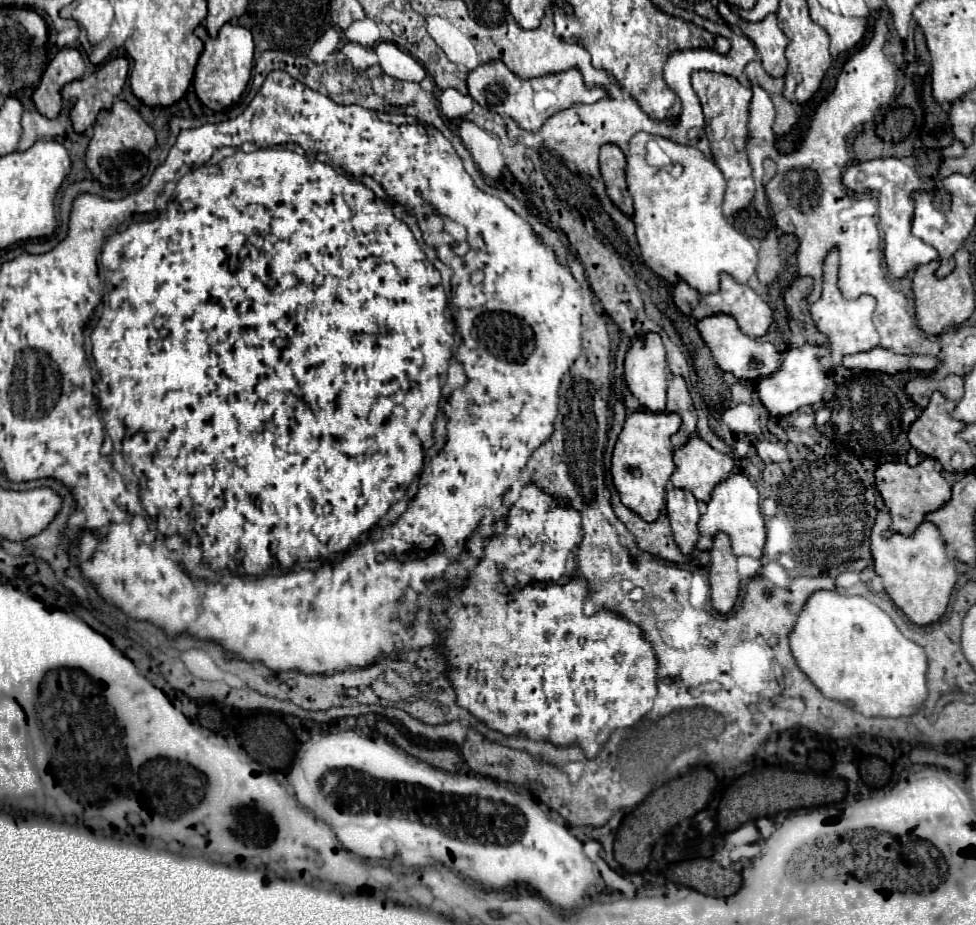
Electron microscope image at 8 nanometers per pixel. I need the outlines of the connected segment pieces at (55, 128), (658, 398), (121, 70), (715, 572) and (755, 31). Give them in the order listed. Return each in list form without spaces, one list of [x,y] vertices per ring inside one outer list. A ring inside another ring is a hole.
[[[63,110],[55,120],[49,120],[45,116],[41,116],[37,111],[26,111],[22,115],[22,135],[19,141],[19,152],[27,150],[29,146],[33,146],[33,142],[37,142],[39,138],[55,138],[55,136],[63,136],[65,128],[69,124],[69,112]]]
[[[645,334],[637,338],[627,352],[625,358],[625,382],[631,390],[631,394],[639,400],[641,406],[645,406],[651,412],[665,412],[665,390],[667,390],[667,358],[665,358],[665,346],[661,342],[659,334]]]
[[[113,58],[109,62],[105,62],[105,66],[101,66],[95,74],[69,82],[63,90],[61,96],[63,100],[73,100],[73,108],[71,108],[71,122],[73,122],[73,130],[77,134],[83,134],[89,126],[93,126],[97,114],[105,108],[111,108],[111,102],[119,96],[119,92],[125,86],[127,80],[127,72],[129,72],[129,62],[127,58]]]
[[[723,532],[713,538],[711,548],[711,602],[713,608],[721,614],[731,612],[739,596],[739,574],[737,574],[737,556],[731,552],[731,540]]]
[[[769,14],[765,20],[755,24],[739,20],[739,28],[755,44],[765,72],[771,76],[783,76],[787,68],[785,46],[789,40],[785,34],[781,36],[781,30],[777,28],[777,16]]]

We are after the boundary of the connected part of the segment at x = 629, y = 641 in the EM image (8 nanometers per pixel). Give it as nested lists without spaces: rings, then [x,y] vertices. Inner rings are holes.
[[[531,478],[523,490],[521,490],[521,496],[519,496],[521,504],[517,504],[517,501],[510,508],[506,516],[519,516],[521,514],[521,528],[517,530],[517,536],[513,538],[513,548],[511,548],[511,542],[507,542],[505,548],[499,546],[501,550],[501,556],[493,558],[493,556],[487,556],[483,558],[475,570],[471,572],[469,576],[469,582],[467,586],[463,588],[443,588],[439,592],[435,592],[435,598],[447,598],[447,604],[443,606],[443,616],[449,618],[449,624],[447,628],[441,628],[437,622],[431,620],[431,630],[435,632],[441,632],[443,634],[443,644],[445,644],[445,656],[449,656],[449,682],[453,684],[453,690],[455,690],[455,702],[457,706],[465,708],[467,712],[471,712],[479,722],[483,722],[487,728],[491,730],[497,730],[505,736],[517,736],[517,732],[521,732],[523,736],[529,736],[531,740],[537,740],[537,742],[551,742],[553,746],[557,748],[565,748],[565,746],[579,746],[583,752],[585,752],[585,758],[593,760],[601,750],[603,746],[607,744],[609,736],[619,730],[619,728],[631,728],[635,726],[643,716],[649,714],[649,710],[653,708],[653,700],[657,696],[657,678],[659,678],[659,664],[657,664],[657,654],[653,652],[653,644],[651,640],[647,640],[645,632],[641,632],[641,626],[639,624],[633,624],[629,620],[625,620],[621,614],[613,612],[613,610],[607,610],[607,608],[601,608],[597,610],[593,616],[585,616],[583,614],[583,602],[587,598],[587,586],[585,590],[579,592],[579,588],[575,586],[573,592],[571,590],[561,590],[565,586],[549,586],[549,588],[543,588],[543,590],[537,590],[537,588],[531,588],[529,582],[533,580],[547,580],[547,582],[557,582],[559,578],[565,578],[565,568],[567,568],[567,558],[569,554],[575,550],[575,546],[583,540],[583,524],[581,524],[581,512],[577,512],[577,508],[573,508],[569,504],[569,500],[559,500],[555,496],[551,496],[549,492],[545,492],[535,478]],[[559,594],[573,594],[579,598],[559,598]]]

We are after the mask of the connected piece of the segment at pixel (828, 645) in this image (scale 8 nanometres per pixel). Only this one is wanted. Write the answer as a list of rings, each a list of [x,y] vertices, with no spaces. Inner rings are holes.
[[[829,590],[815,592],[801,610],[789,634],[789,644],[799,668],[823,696],[845,706],[851,702],[863,716],[913,716],[929,696],[925,650],[905,638],[893,620],[863,596],[839,596]]]

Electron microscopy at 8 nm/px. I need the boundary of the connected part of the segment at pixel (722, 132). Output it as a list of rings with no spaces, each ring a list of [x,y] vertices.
[[[695,72],[691,76],[693,90],[697,92],[703,114],[707,118],[707,138],[711,144],[713,160],[721,168],[727,190],[725,190],[725,202],[723,202],[723,214],[725,218],[735,216],[739,210],[747,208],[753,200],[755,186],[751,176],[751,164],[747,158],[747,140],[749,140],[749,100],[751,100],[751,88],[741,86],[735,78],[723,76],[723,74],[711,74],[711,72]]]

